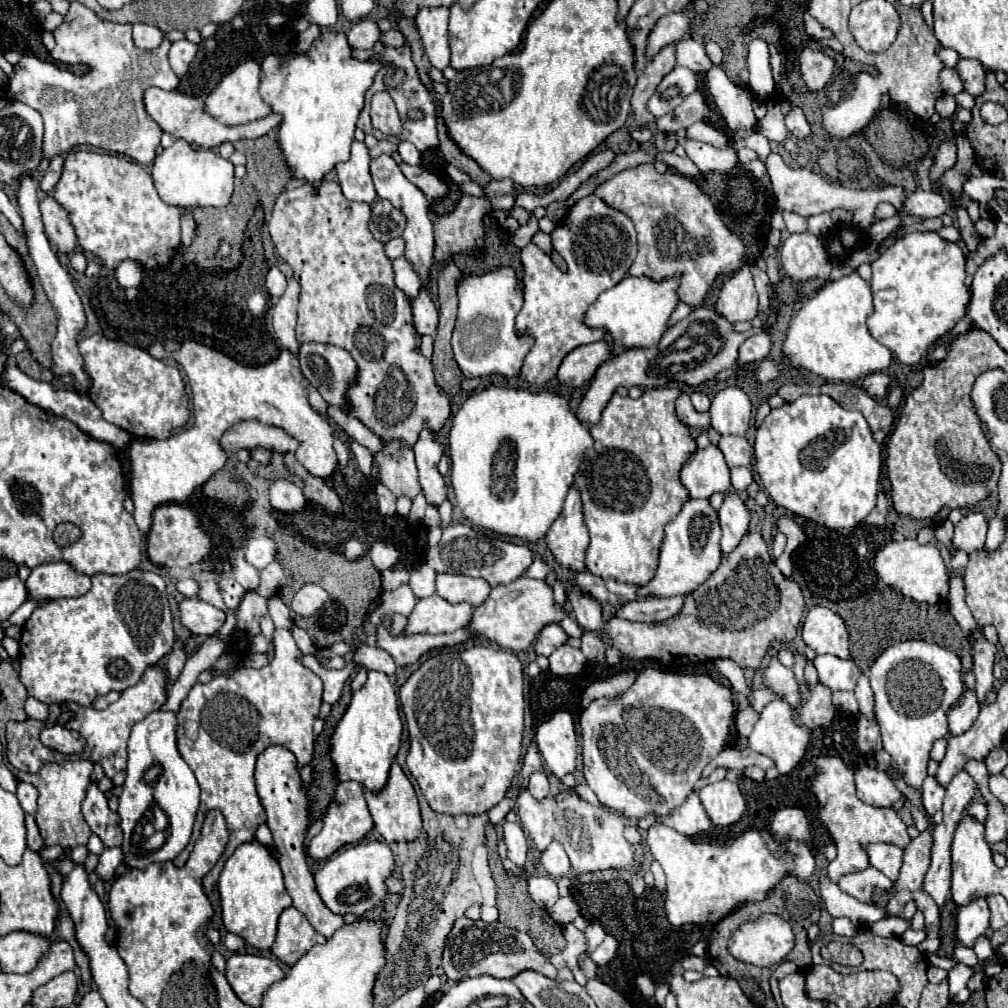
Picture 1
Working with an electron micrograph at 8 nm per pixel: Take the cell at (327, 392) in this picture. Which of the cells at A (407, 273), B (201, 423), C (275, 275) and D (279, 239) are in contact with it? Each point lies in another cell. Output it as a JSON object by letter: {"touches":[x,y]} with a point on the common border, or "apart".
{"A":"apart","B":{"touches":[300,368]},"C":"apart","D":{"touches":[351,357]}}

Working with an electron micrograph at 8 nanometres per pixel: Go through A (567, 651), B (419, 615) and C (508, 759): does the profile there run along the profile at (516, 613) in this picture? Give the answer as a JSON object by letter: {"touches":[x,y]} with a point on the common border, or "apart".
{"A":"apart","B":{"touches":[472,617]},"C":{"touches":[502,647]}}

